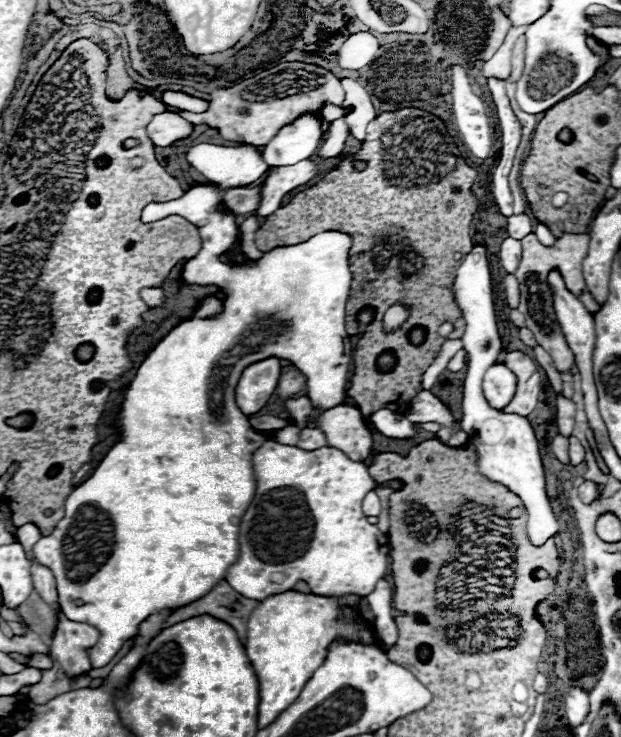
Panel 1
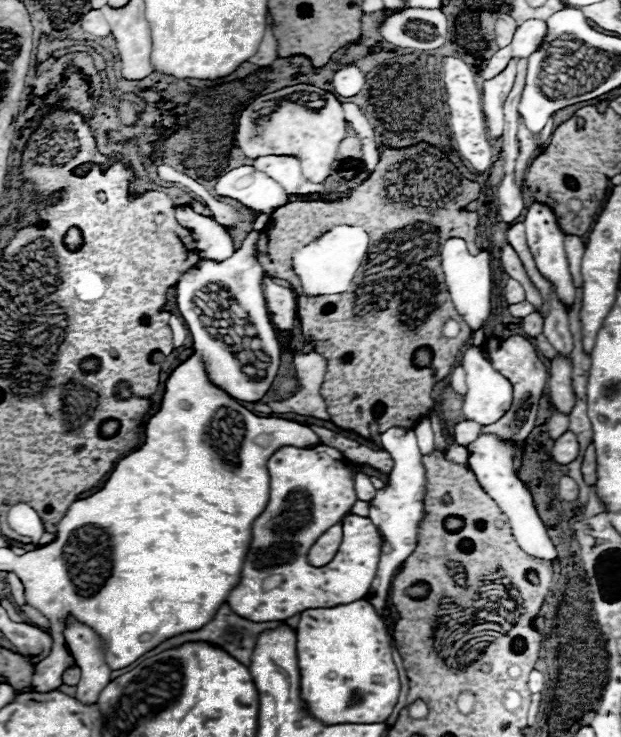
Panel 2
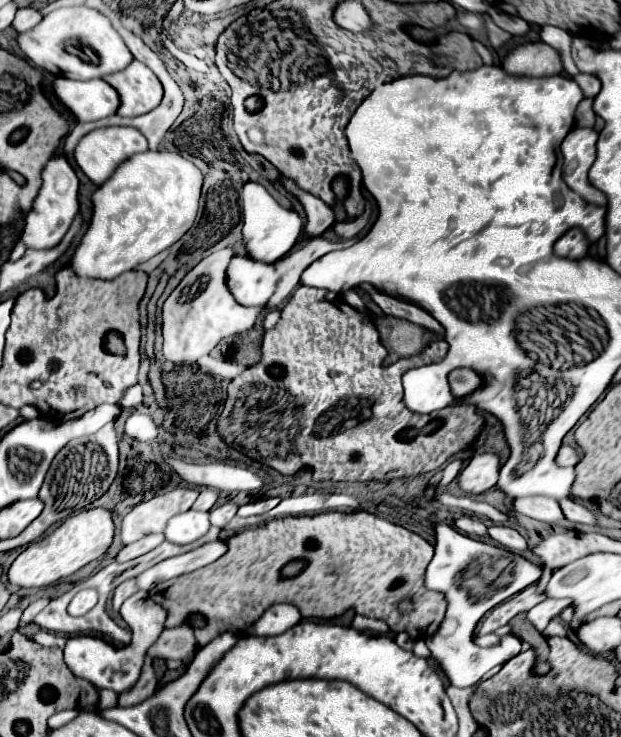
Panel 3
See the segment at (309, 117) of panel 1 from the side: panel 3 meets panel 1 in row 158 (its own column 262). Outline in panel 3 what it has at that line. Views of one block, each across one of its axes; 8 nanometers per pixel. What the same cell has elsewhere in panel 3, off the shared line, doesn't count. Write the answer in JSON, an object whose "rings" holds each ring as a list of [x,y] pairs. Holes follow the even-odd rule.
{"rings":[[[234,256],[228,264],[228,290],[236,302],[244,306],[268,304],[268,298],[276,290],[278,276],[272,264],[254,262],[250,258]]]}

